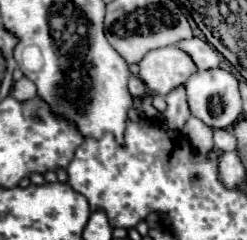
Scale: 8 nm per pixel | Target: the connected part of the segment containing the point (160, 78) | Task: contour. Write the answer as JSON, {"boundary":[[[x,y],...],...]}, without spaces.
{"boundary":[[[176,46],[150,50],[138,66],[138,78],[152,94],[160,96],[166,96],[176,86],[186,84],[192,72],[196,72],[196,64],[190,60],[190,56]]]}

